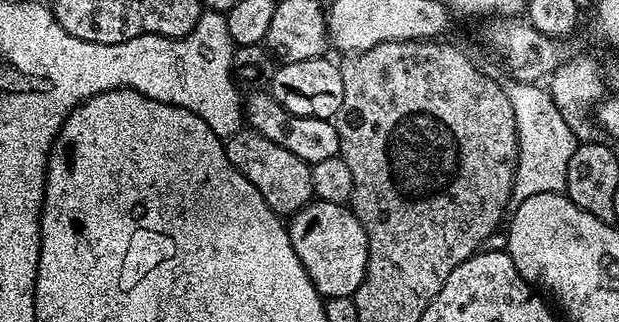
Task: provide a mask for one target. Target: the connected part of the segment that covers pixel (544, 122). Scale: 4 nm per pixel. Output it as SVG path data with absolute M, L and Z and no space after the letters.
M542 83L506 85L507 97L513 105L513 116L517 122L519 157L515 163L515 185L511 191L512 201L533 198L533 194L562 193L567 186L569 158L577 143L574 130L561 118L557 102L553 102L550 91Z

